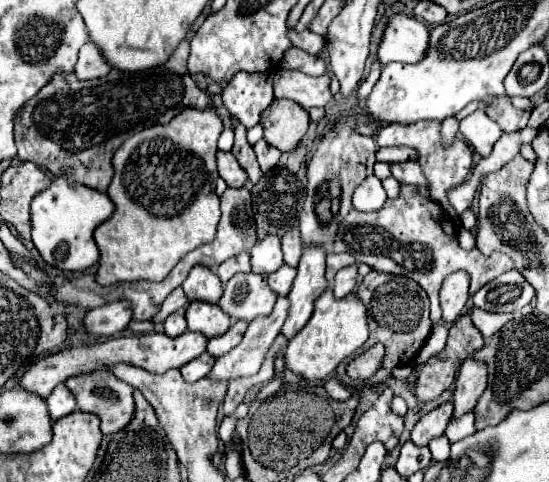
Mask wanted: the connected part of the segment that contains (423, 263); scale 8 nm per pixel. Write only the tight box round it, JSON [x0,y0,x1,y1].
[333,183,513,325]

